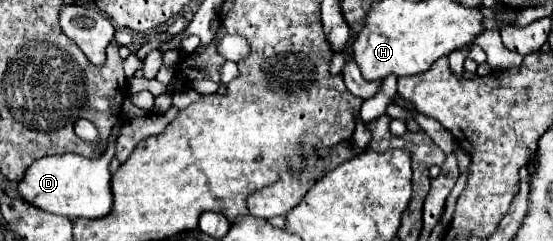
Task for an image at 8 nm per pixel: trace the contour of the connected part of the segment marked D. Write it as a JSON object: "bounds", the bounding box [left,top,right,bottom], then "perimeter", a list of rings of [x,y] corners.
{"bounds":[17,136,117,220],"perimeter":[[[117,136],[111,138],[109,147],[97,160],[89,160],[75,154],[59,154],[59,156],[43,156],[41,160],[33,162],[17,186],[21,198],[29,202],[31,206],[37,206],[51,214],[67,216],[71,220],[107,216],[113,206],[109,160],[113,158],[113,152],[115,152],[115,140]]]}

